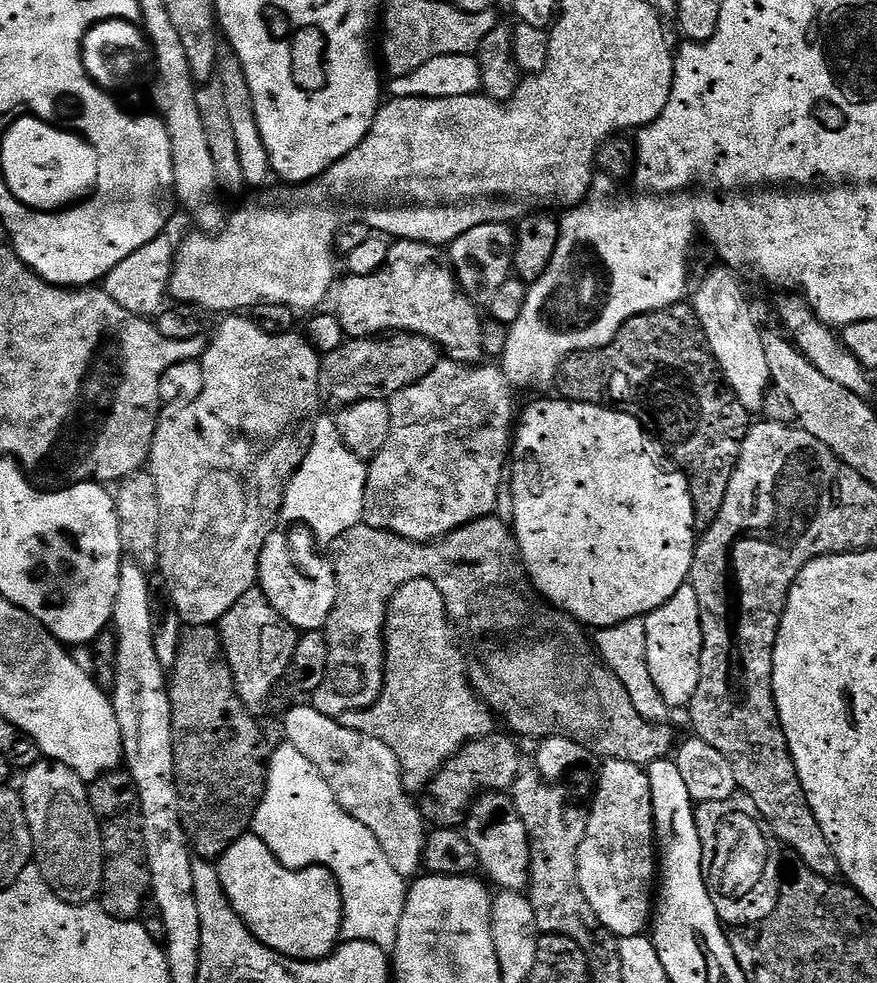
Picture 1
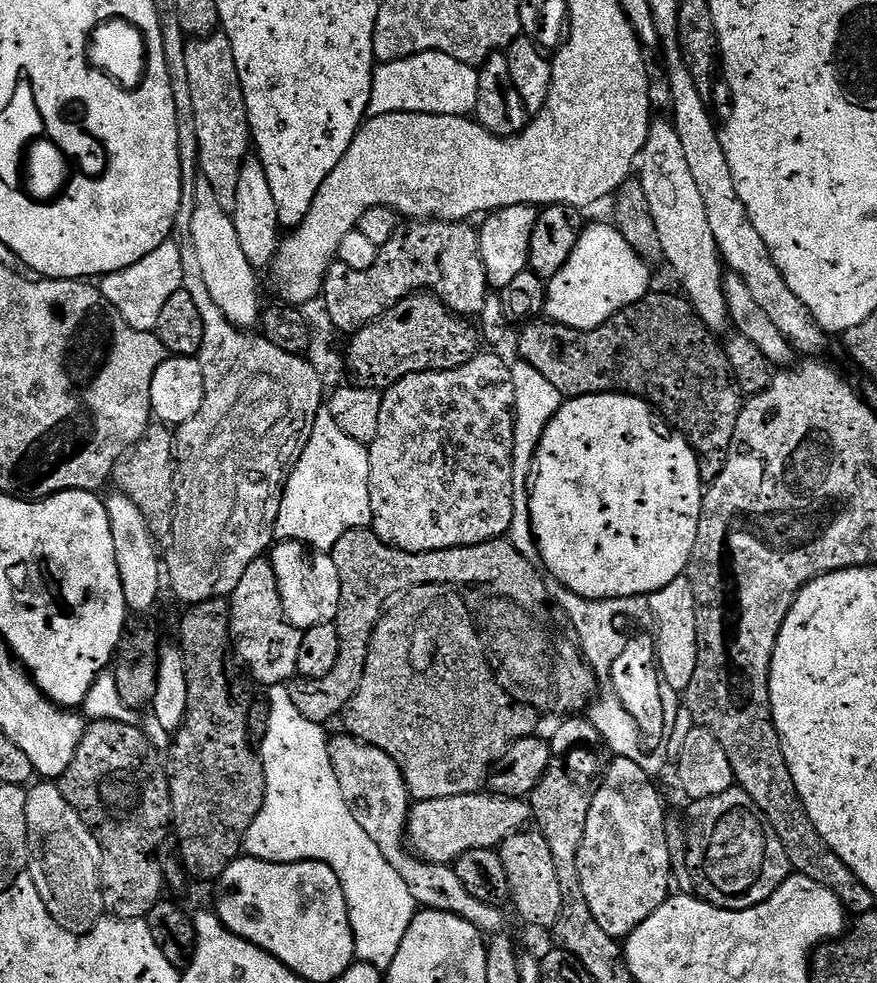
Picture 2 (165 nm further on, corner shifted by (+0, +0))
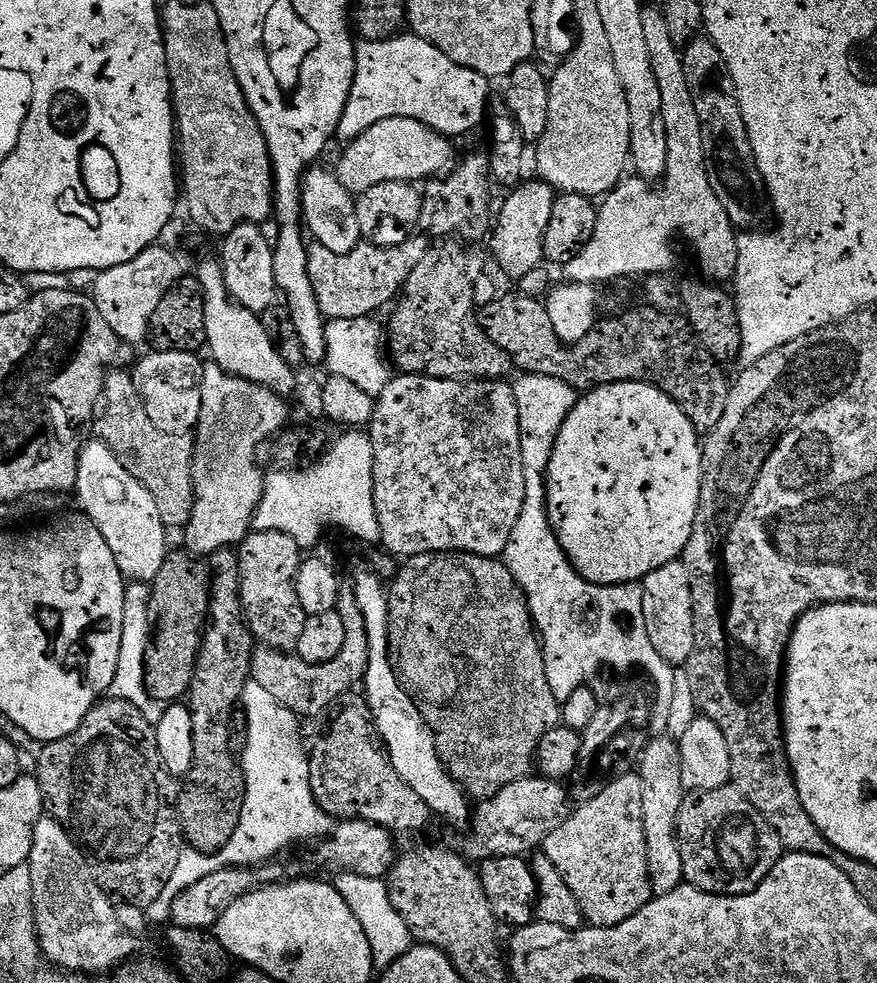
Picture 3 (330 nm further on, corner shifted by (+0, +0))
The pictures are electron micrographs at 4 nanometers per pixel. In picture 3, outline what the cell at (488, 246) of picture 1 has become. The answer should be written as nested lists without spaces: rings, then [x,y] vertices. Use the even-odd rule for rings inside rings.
[[[539,178],[529,179],[519,186],[511,189],[507,193],[508,197],[504,200],[504,205],[499,205],[498,215],[494,220],[494,227],[490,233],[492,240],[492,256],[500,263],[500,268],[508,276],[513,276],[513,281],[519,282],[524,275],[529,274],[530,270],[545,263],[544,243],[546,242],[546,232],[550,226],[551,215],[554,214],[554,202],[557,198],[556,189],[547,184],[545,180]]]

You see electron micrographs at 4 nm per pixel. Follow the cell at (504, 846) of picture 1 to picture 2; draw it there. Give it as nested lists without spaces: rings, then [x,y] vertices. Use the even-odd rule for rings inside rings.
[[[521,830],[516,832],[510,838],[506,838],[500,843],[498,849],[500,857],[502,858],[502,866],[506,866],[506,882],[508,883],[508,895],[510,897],[510,904],[516,907],[516,912],[529,924],[532,928],[544,928],[544,930],[551,930],[551,928],[558,922],[558,918],[562,914],[562,886],[558,886],[558,870],[554,870],[554,858],[550,854],[550,842],[546,842],[546,838],[538,830]]]

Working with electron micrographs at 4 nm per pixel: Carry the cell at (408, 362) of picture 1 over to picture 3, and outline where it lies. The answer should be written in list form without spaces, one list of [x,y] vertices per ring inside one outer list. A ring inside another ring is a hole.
[[[448,238],[443,242],[436,242],[433,248],[429,247],[420,256],[418,266],[414,266],[414,270],[410,270],[410,278],[406,278],[404,290],[400,293],[395,301],[394,307],[391,309],[392,321],[386,324],[386,348],[390,353],[391,359],[396,359],[396,364],[401,373],[410,376],[437,376],[440,380],[502,380],[509,374],[508,371],[513,371],[514,365],[511,358],[502,351],[498,346],[494,346],[494,342],[490,342],[490,338],[486,334],[486,330],[480,325],[478,315],[478,305],[476,303],[476,283],[485,275],[484,272],[484,256],[479,252],[479,247],[469,246],[467,243],[461,242],[456,238]]]

